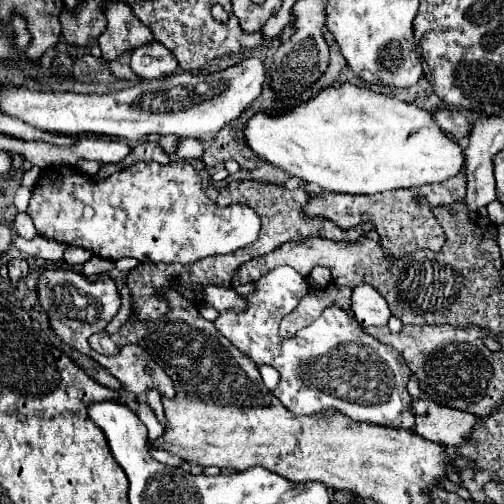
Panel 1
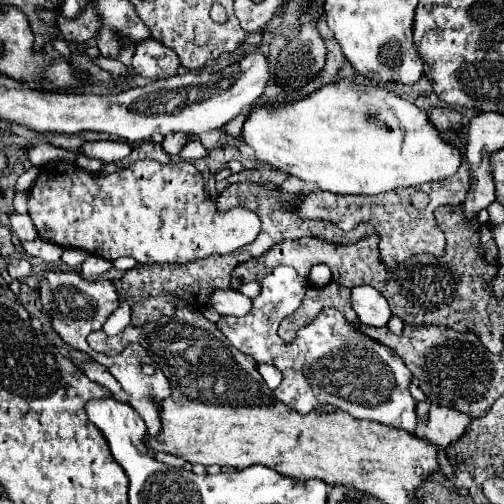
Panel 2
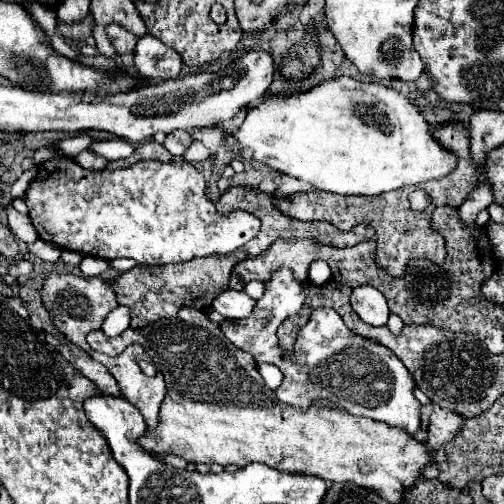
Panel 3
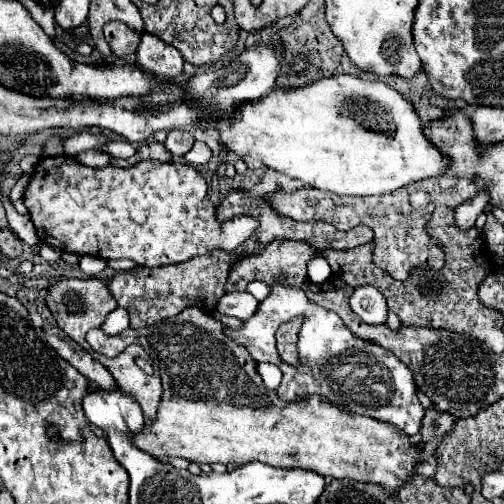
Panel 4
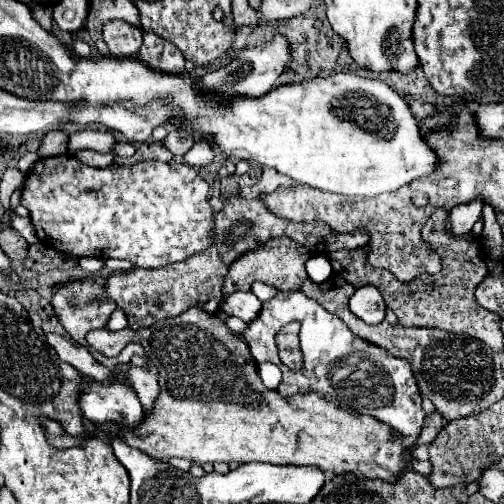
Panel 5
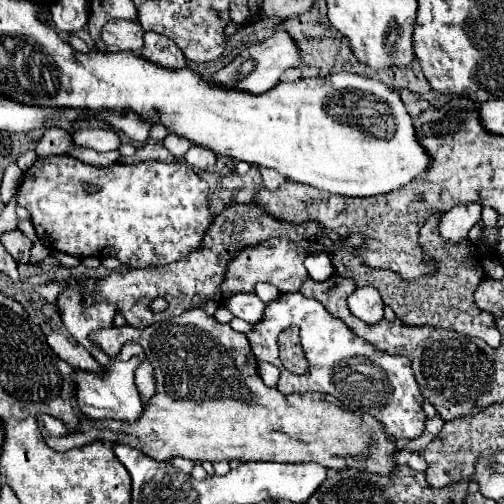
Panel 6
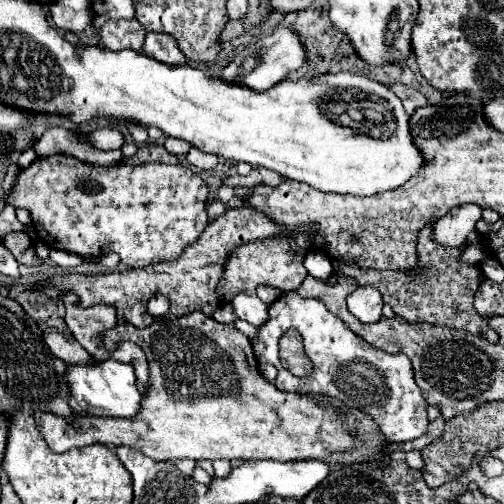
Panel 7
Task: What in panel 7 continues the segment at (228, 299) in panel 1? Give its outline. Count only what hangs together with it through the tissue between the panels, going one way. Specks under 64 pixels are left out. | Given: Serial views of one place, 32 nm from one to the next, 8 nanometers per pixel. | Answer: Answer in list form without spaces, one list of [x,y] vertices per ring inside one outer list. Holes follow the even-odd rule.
[[[234,296],[234,300],[230,302],[234,308],[234,314],[254,326],[264,324],[268,320],[268,306],[258,298],[258,296]]]

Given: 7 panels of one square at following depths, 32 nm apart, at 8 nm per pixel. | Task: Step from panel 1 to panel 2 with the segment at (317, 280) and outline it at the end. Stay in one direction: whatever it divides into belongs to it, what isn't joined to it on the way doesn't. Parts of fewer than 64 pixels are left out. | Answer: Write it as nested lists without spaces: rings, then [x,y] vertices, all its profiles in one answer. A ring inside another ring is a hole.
[[[316,264],[316,266],[310,270],[308,280],[310,280],[310,284],[314,284],[314,286],[324,286],[324,284],[328,284],[328,282],[332,280],[330,268],[328,268],[326,264]]]

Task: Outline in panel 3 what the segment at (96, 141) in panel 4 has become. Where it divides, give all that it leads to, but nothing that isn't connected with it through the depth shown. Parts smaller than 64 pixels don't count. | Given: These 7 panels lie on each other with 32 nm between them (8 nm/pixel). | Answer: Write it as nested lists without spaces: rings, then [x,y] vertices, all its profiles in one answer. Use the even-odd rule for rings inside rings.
[[[72,134],[68,138],[60,138],[56,140],[56,146],[64,152],[64,154],[70,154],[72,158],[78,156],[80,152],[84,152],[84,148],[88,148],[88,144],[92,144],[94,140],[86,134]]]

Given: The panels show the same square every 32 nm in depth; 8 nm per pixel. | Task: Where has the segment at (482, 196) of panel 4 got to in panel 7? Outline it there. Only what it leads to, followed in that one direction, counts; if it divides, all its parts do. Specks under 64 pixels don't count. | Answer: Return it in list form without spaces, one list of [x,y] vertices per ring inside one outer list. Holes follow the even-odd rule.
[[[476,204],[456,206],[448,216],[442,216],[434,224],[434,238],[442,246],[464,246],[466,236],[470,230],[474,230],[476,222],[482,218],[482,210]]]

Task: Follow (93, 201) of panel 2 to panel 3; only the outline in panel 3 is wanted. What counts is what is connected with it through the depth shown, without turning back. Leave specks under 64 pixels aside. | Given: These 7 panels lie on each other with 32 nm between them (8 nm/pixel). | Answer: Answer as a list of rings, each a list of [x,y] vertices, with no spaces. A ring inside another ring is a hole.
[[[58,156],[38,166],[38,176],[24,198],[32,224],[44,242],[106,260],[134,258],[138,264],[148,266],[188,262],[210,254],[232,254],[236,248],[250,242],[260,230],[260,220],[250,212],[234,210],[230,214],[218,214],[214,202],[206,198],[204,176],[184,160],[168,164],[140,160],[124,170],[92,172],[78,166],[72,158]]]

